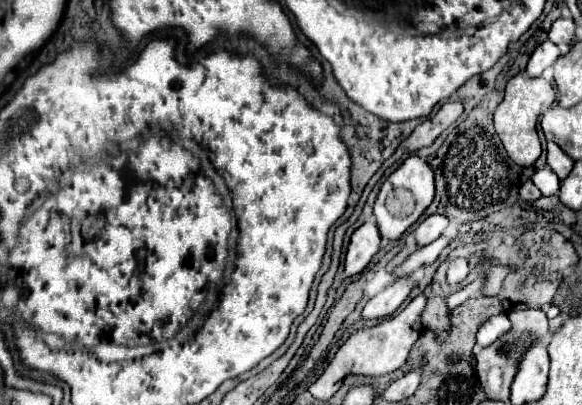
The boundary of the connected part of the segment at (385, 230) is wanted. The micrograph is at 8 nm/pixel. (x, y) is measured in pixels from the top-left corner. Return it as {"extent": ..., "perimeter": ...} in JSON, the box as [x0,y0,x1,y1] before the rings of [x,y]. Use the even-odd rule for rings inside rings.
{"extent":[375,155,435,241],"perimeter":[[[419,155],[407,157],[403,165],[397,171],[393,171],[387,177],[387,181],[381,185],[381,191],[375,201],[375,217],[377,217],[381,237],[391,239],[391,241],[399,239],[403,231],[411,227],[423,215],[423,211],[431,205],[433,195],[435,195],[435,175],[427,159]]]}

